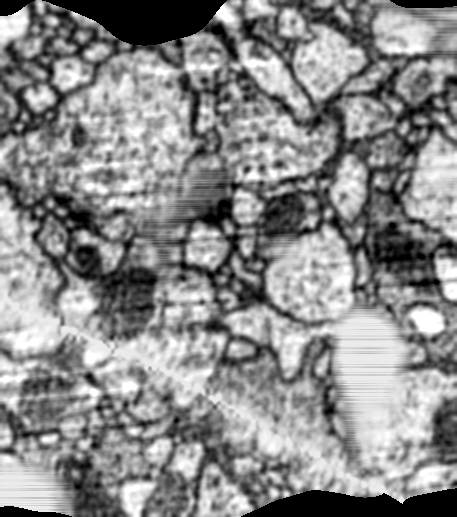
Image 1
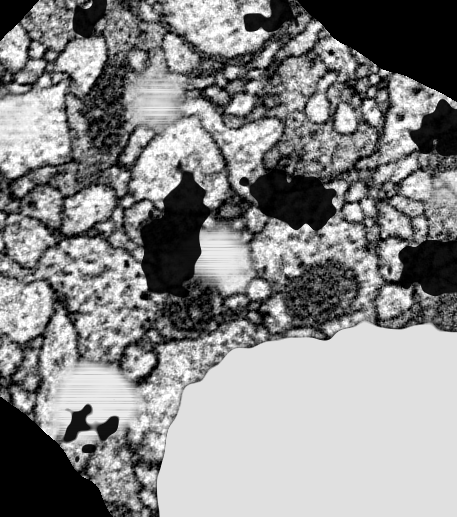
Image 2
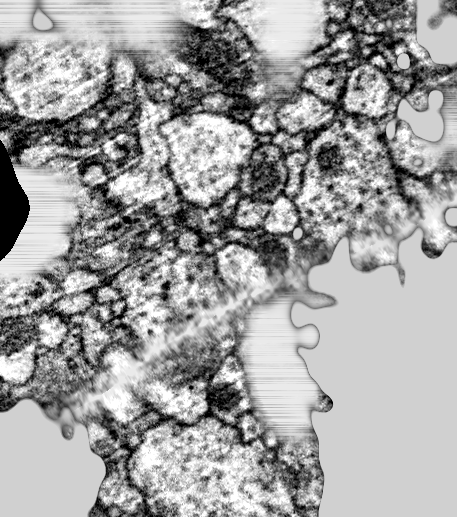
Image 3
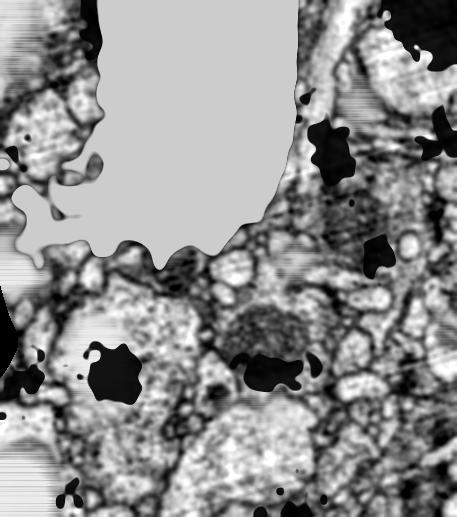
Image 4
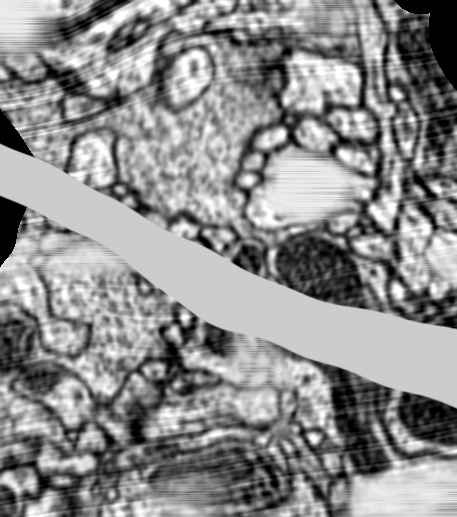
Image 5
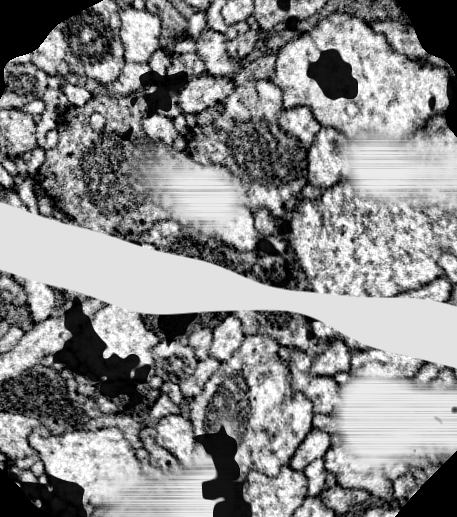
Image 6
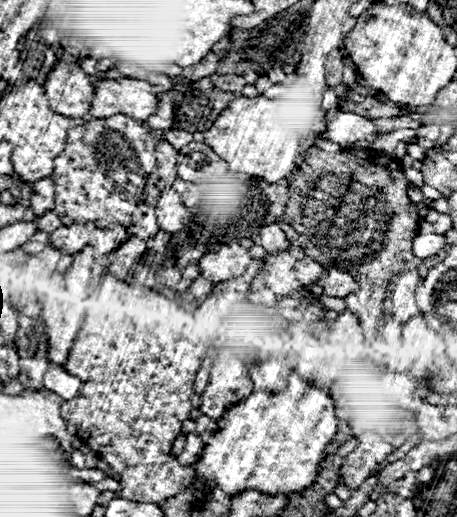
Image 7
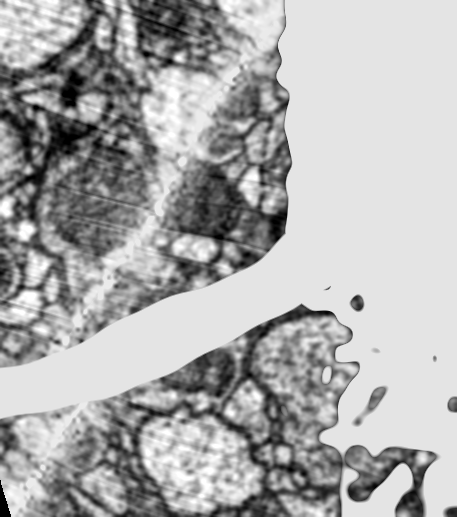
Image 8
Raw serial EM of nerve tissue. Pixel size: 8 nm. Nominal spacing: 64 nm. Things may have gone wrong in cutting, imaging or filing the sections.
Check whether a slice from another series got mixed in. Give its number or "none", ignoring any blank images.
5

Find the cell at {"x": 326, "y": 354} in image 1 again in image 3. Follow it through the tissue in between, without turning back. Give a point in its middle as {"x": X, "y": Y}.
{"x": 108, "y": 149}

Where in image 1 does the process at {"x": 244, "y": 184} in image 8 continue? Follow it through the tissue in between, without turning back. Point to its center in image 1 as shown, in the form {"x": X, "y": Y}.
{"x": 246, "y": 208}

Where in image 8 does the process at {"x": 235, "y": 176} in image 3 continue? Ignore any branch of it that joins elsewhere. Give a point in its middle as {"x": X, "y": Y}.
{"x": 184, "y": 108}

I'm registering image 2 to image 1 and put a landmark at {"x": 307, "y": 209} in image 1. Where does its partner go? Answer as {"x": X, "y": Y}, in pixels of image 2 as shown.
{"x": 137, "y": 223}

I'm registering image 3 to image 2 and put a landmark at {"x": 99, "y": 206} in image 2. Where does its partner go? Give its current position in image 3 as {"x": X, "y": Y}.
{"x": 289, "y": 124}

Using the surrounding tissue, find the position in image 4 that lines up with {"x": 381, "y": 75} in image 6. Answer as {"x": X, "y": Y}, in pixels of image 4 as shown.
{"x": 232, "y": 472}

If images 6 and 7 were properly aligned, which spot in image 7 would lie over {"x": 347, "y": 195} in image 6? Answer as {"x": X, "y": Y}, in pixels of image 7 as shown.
{"x": 191, "y": 374}

